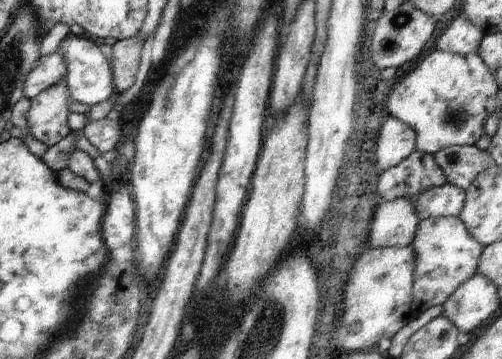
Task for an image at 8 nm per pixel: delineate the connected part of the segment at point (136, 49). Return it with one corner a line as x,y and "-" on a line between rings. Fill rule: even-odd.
138,35
111,45
112,57
109,59
109,64
116,95
128,91
136,83
136,73
138,73
140,65
140,51
142,51
143,45
144,41

